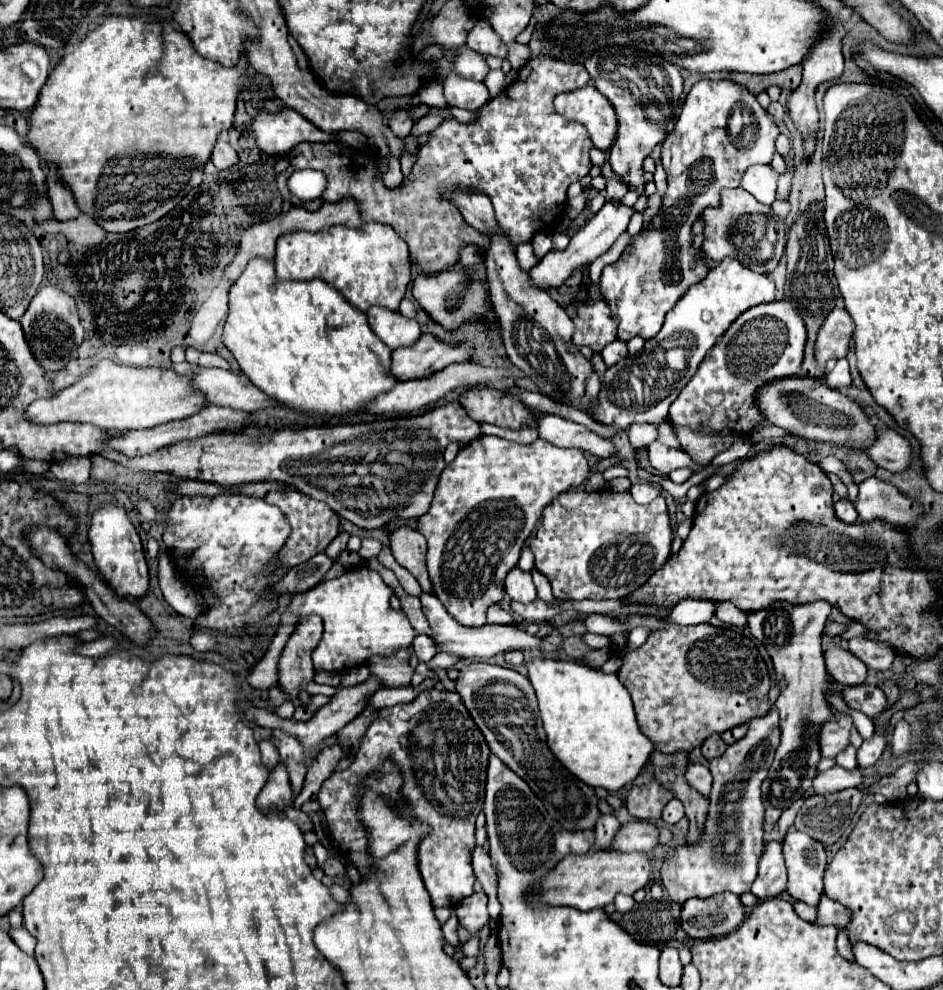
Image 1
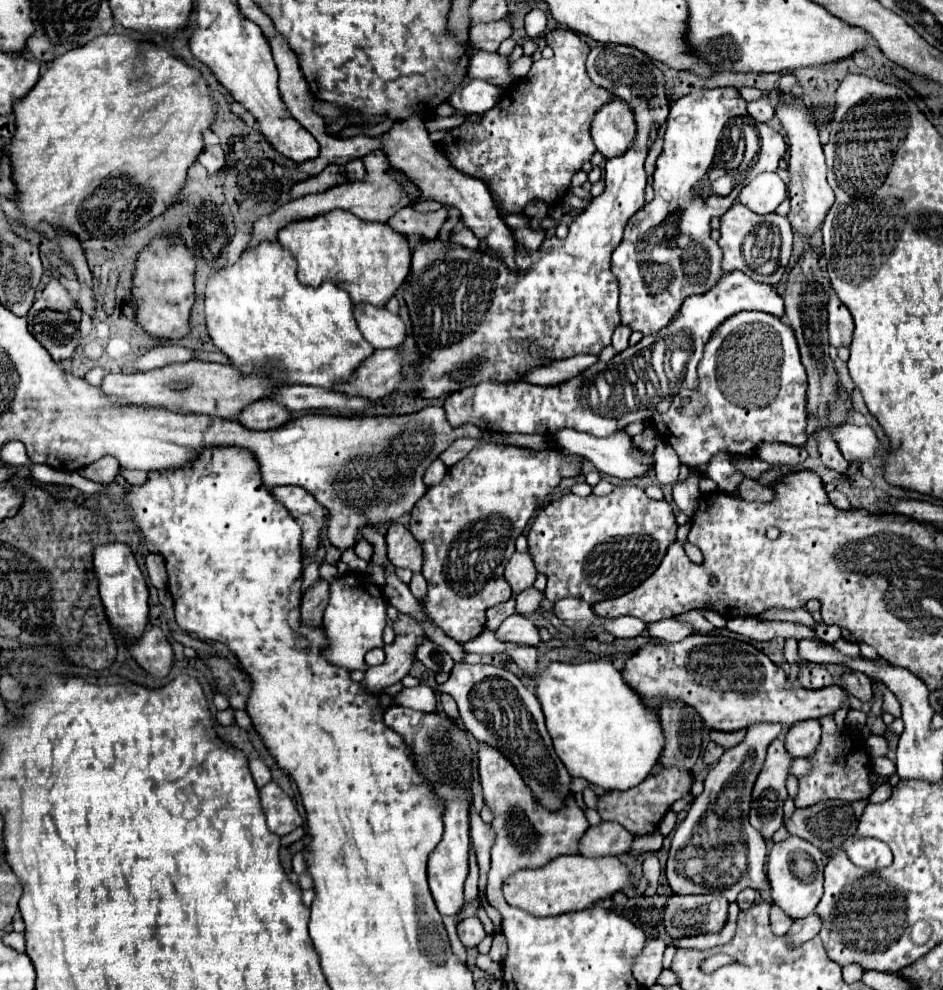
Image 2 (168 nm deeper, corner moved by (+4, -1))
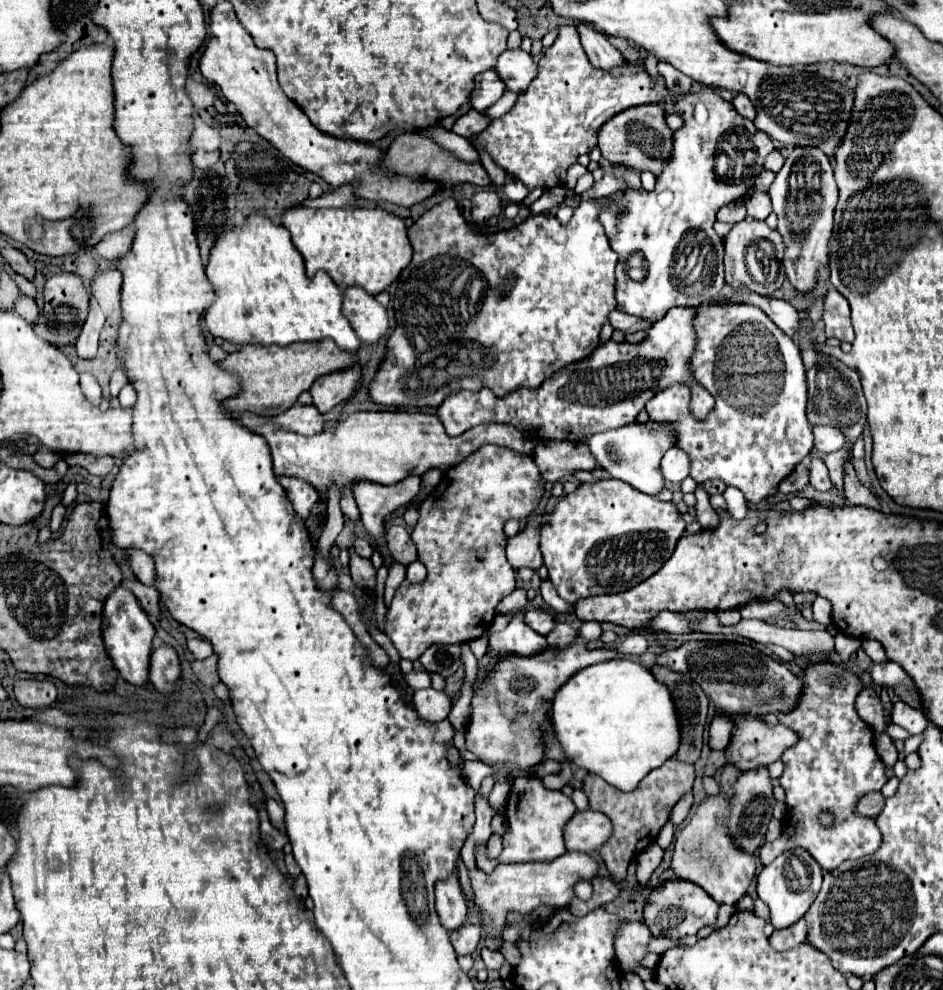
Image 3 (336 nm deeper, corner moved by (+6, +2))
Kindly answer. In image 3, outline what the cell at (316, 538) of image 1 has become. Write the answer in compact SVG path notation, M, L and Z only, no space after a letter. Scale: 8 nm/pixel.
M280 477L280 485L284 487L288 499L292 501L296 513L302 519L308 519L314 503L318 501L318 491L308 481L298 477Z

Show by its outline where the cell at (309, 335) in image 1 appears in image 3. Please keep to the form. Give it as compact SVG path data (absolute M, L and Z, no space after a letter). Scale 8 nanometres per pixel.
M252 211L240 227L224 231L212 251L206 265L206 275L216 287L218 297L204 313L208 331L214 337L232 343L260 343L260 345L290 345L304 341L334 339L344 351L358 351L360 339L342 315L342 293L326 271L318 271L316 277L308 277L304 271L304 259L292 245L290 231L282 225L274 225L268 217Z

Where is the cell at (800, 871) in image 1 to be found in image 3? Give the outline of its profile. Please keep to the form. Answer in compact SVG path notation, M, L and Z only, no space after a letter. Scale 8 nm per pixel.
M806 849L786 851L778 859L774 859L774 863L764 867L758 875L758 897L770 909L770 923L774 925L774 929L786 929L794 925L798 919L802 919L804 913L814 903L820 885L822 885L822 869Z

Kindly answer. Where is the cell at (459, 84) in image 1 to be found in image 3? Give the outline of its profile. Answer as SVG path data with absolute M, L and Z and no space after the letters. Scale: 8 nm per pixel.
M488 69L480 75L480 83L476 85L476 89L472 91L472 97L470 97L470 105L484 113L490 105L494 105L502 93L506 91L506 85L504 81L500 79L500 75L494 71L494 69Z

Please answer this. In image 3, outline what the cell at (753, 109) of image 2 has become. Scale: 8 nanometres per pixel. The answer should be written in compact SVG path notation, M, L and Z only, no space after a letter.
M736 95L734 99L732 99L732 107L742 115L742 117L746 117L746 119L754 119L756 117L756 109L754 109L754 105L750 103L750 99L746 97L746 95Z

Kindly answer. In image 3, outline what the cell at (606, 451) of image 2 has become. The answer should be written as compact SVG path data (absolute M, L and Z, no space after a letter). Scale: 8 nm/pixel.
M646 421L646 423L630 423L620 429L612 429L606 433L592 435L586 439L590 451L594 453L598 465L606 469L612 477L632 485L634 489L656 497L664 489L664 475L660 471L660 459L664 453L676 445L678 431L674 423L656 423L656 421Z

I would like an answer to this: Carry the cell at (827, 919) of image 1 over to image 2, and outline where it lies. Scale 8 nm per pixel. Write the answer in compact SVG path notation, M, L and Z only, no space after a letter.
M810 914L806 918L800 918L792 924L792 928L788 930L788 942L792 946L798 946L798 944L804 944L806 940L814 938L822 928L822 918L818 914Z

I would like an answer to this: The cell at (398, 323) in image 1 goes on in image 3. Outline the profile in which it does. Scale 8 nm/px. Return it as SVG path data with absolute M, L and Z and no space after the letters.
M358 285L346 287L342 291L342 313L360 341L376 343L388 331L386 309Z

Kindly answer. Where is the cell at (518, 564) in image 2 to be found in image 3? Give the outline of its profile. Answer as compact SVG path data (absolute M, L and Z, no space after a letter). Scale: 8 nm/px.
M534 515L528 519L526 527L520 531L520 535L508 539L506 555L508 563L514 569L520 567L530 567L530 569L540 569L542 565L542 553L540 553L540 525L546 523L546 515Z

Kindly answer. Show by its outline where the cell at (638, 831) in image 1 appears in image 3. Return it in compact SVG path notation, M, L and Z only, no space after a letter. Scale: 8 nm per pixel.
M576 811L564 827L564 843L568 851L594 853L610 837L612 823L600 811Z

